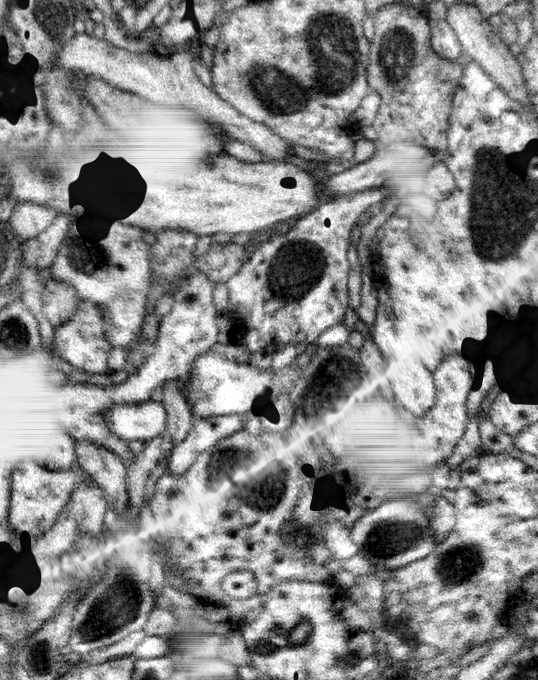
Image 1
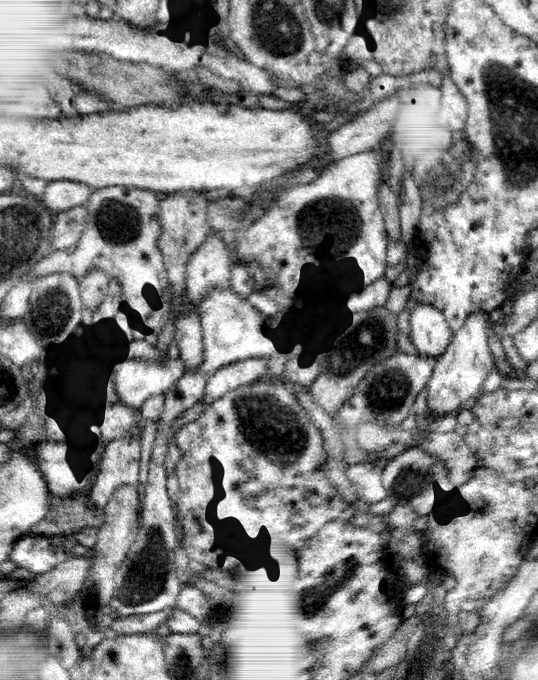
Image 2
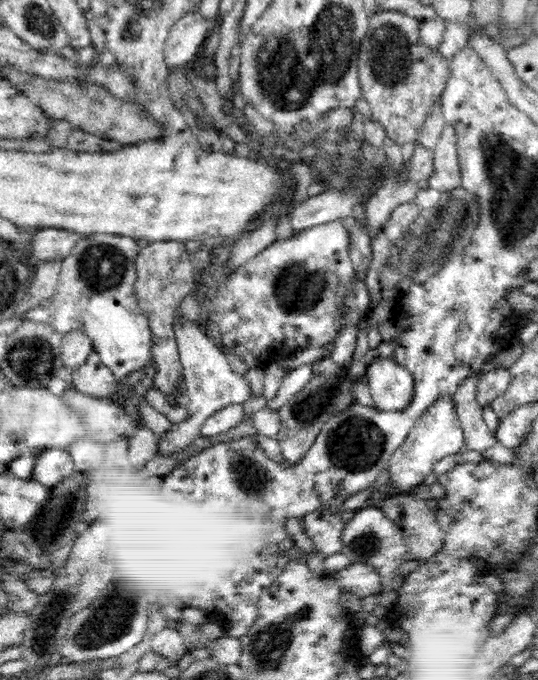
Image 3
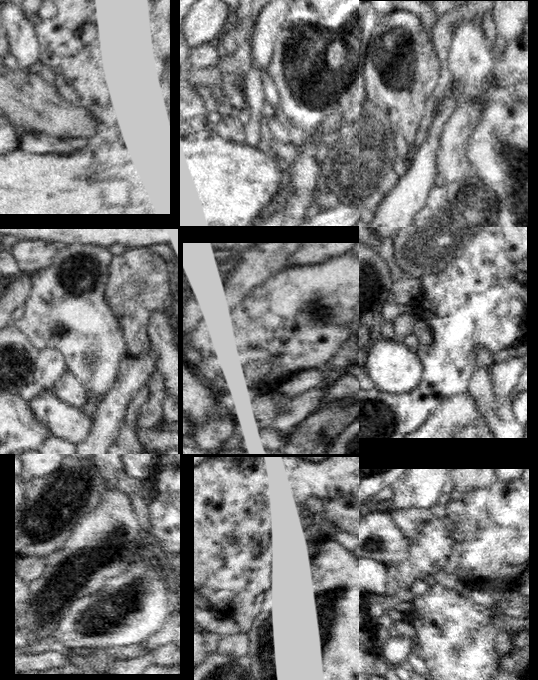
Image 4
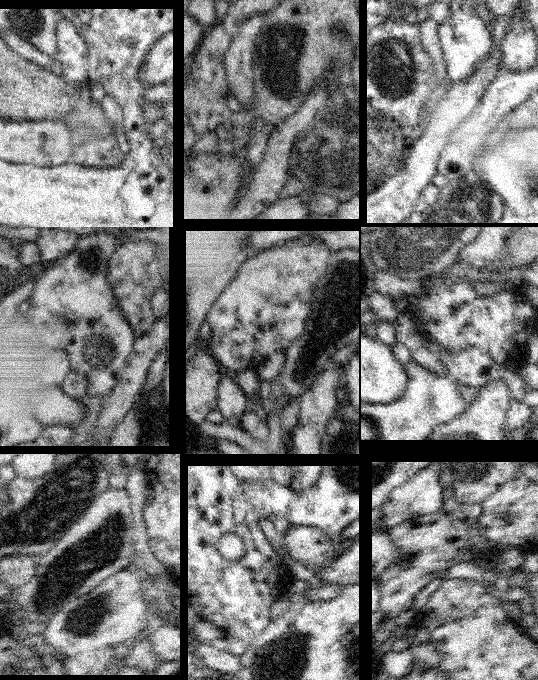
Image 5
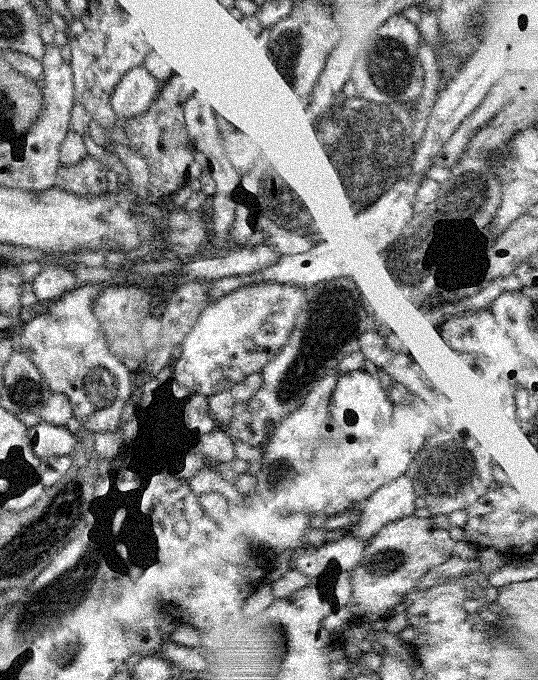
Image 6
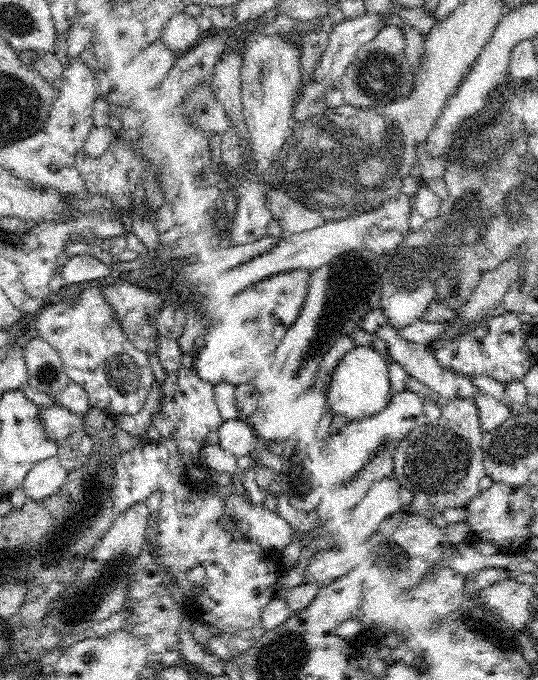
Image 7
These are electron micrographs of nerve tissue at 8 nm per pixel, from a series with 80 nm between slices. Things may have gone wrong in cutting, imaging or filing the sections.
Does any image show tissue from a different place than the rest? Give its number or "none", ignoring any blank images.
none

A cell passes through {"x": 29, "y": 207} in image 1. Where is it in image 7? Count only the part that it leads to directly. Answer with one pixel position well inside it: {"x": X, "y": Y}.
{"x": 80, "y": 268}

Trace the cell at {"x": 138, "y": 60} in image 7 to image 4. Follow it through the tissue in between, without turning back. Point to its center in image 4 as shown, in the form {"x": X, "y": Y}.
{"x": 210, "y": 15}

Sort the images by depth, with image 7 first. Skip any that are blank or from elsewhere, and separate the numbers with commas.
7, 6, 5, 4, 3, 2, 1

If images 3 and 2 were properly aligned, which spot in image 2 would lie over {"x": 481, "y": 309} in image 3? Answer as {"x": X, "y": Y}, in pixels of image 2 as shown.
{"x": 499, "y": 249}

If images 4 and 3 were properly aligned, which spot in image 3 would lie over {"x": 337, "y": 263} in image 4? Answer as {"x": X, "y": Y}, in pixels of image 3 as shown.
{"x": 311, "y": 241}

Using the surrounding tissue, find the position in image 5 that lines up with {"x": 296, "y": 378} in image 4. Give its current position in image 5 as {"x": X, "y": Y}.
{"x": 279, "y": 357}

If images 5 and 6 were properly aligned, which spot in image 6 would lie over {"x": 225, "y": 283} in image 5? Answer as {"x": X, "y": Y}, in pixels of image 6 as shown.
{"x": 203, "y": 304}

